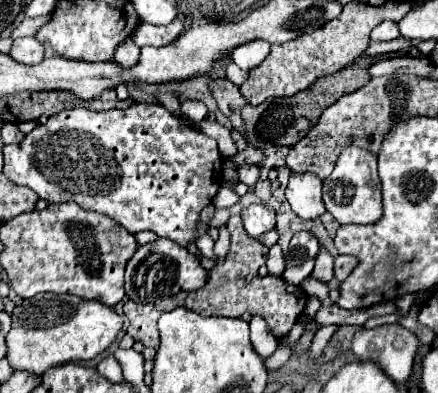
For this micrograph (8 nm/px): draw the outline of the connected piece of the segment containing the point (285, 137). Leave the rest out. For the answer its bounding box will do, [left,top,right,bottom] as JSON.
[256,55,376,145]

